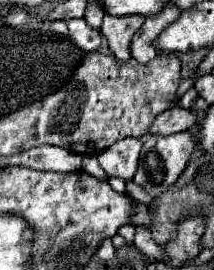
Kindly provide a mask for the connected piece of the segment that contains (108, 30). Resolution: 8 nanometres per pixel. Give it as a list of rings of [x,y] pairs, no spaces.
[[[104,16],[104,24],[102,24],[102,36],[108,40],[108,46],[112,50],[112,54],[116,56],[118,64],[124,64],[130,60],[130,38],[134,36],[134,32],[144,24],[142,16]]]

